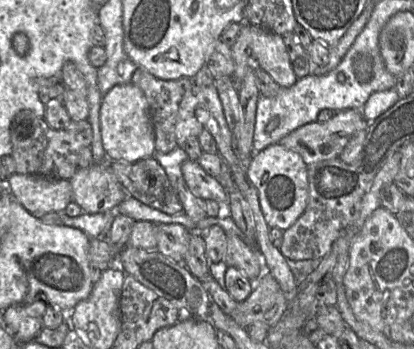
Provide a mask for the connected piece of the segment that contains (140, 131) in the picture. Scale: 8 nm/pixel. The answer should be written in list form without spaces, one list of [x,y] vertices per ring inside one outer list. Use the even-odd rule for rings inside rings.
[[[132,82],[112,87],[102,99],[100,132],[107,158],[134,163],[154,156],[155,135],[148,101],[143,91]]]

